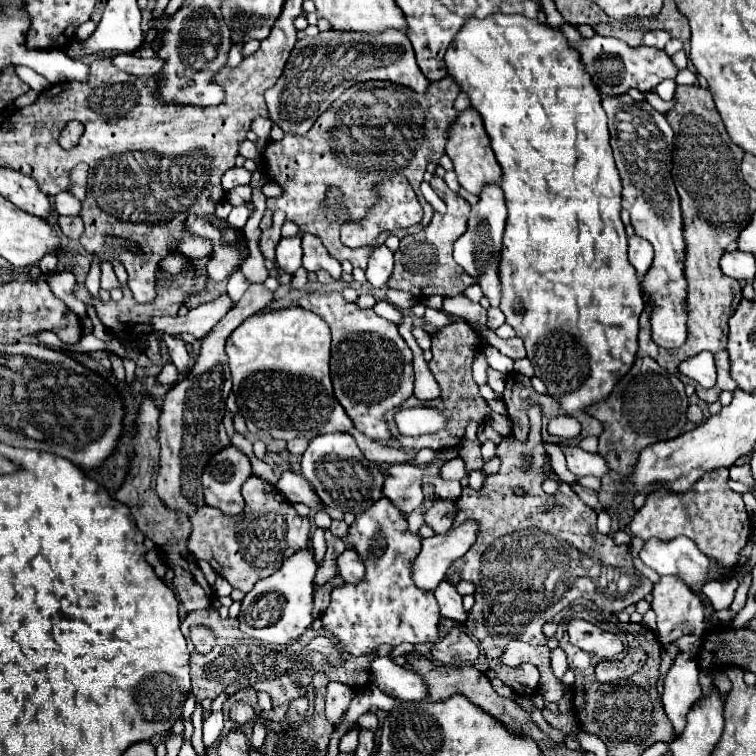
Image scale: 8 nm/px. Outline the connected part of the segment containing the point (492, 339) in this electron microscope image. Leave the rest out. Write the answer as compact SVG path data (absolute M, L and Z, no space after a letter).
M488 331L486 341L488 341L490 345L494 345L500 353L508 355L510 359L522 359L522 357L526 357L524 345L522 345L522 341L520 341L518 337L514 337L514 339L500 339L496 333Z

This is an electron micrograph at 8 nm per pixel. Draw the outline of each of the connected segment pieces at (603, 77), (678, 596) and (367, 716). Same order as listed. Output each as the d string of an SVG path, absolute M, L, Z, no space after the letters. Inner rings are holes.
M594 35L590 39L580 39L576 43L568 43L572 49L580 53L580 61L586 67L586 73L590 73L596 89L602 97L620 97L628 93L630 89L638 89L642 93L654 91L654 87L664 79L674 79L678 69L672 63L672 59L654 47L630 47L628 43L612 37Z
M660 577L658 583L654 583L652 587L652 611L658 617L658 629L656 629L656 639L666 645L672 643L676 639L680 639L682 635L694 633L694 635L702 635L706 631L704 625L704 607L702 601L698 597L696 591L692 591L680 577Z
M367 712L364 715L362 715L358 719L357 724L361 729L369 729L373 732L377 731L378 729L377 716L370 712Z

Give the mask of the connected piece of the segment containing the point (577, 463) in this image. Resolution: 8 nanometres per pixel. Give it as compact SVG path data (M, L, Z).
M562 447L562 451L566 455L568 469L578 477L584 477L584 475L604 477L610 471L610 467L606 465L600 453L588 453L580 447Z

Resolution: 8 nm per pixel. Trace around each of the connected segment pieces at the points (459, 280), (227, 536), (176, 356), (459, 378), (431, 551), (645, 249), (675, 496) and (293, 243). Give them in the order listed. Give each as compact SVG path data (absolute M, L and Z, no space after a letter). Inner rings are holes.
M434 175L430 179L432 189L436 195L448 205L446 215L434 215L428 227L424 227L416 235L406 235L400 239L400 247L394 253L394 271L388 279L390 289L402 289L412 293L416 299L424 299L430 295L442 295L442 297L454 297L460 295L466 287L474 285L474 277L470 277L462 267L456 265L452 257L452 245L454 241L466 231L468 227L468 215L470 215L470 205L454 191L448 189L442 177Z
M250 477L242 487L246 509L238 517L222 517L218 509L204 505L190 513L192 531L188 537L188 549L196 559L208 561L228 583L244 593L248 593L258 581L258 571L270 571L258 567L256 549L302 549L310 541L310 521L300 517L296 509L282 497L282 493L260 477ZM278 543L278 547L274 547Z
M168 335L168 337L164 337L164 343L166 343L166 347L168 347L168 353L170 353L172 363L178 367L180 373L186 373L188 367L190 367L190 355L188 355L188 351L186 351L184 341L182 341L180 337Z
M448 315L454 323L440 329L434 339L432 339L432 353L434 353L434 359L428 363L430 365L430 371L434 373L436 381L440 383L442 387L442 393L444 397L440 401L420 401L416 397L410 397L408 401L405 401L400 406L400 409L413 408L417 405L420 407L430 407L430 409L436 409L444 415L448 415L448 425L438 431L438 433L430 433L430 435L420 435L420 437L404 437L400 435L398 431L394 431L394 437L398 439L398 443L404 447L404 449L410 449L410 451L420 451L424 447L428 449L434 449L434 451L440 451L440 449L446 449L446 447L454 447L462 441L464 437L464 431L466 431L466 425L470 419L474 421L484 421L486 419L486 413L490 411L486 401L480 397L478 393L478 385L474 383L472 379L472 359L474 359L474 353L480 349L480 335L462 319L462 317L454 317L454 315Z
M464 521L442 535L422 541L422 551L414 561L412 577L420 589L436 589L448 567L460 559L478 537L478 521Z
M638 235L628 237L628 261L636 267L640 279L650 269L652 257L654 257L654 249L652 249L652 245L648 241L644 241Z
M714 469L712 477L704 477L698 481L698 491L674 493L670 489L658 489L650 493L646 505L634 515L630 523L630 533L640 539L662 537L662 541L670 541L674 537L690 537L698 549L710 557L718 567L730 571L738 565L738 555L744 549L746 541L752 539L752 523L742 501L740 493L728 489L728 469Z
M302 235L280 239L276 247L276 263L286 273L294 273L302 265Z

